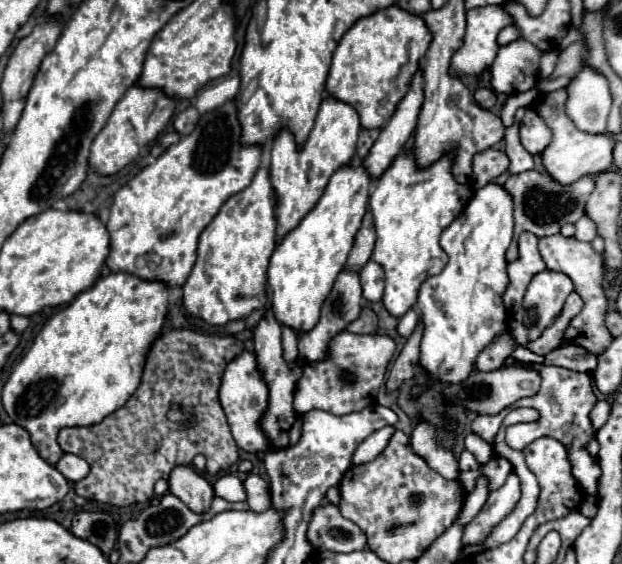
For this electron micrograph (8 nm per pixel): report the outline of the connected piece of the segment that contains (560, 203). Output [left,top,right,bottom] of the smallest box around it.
[505,171,595,261]

